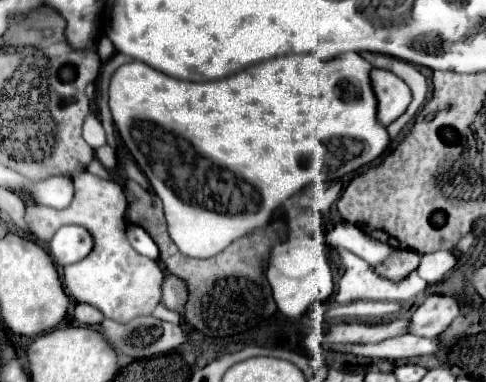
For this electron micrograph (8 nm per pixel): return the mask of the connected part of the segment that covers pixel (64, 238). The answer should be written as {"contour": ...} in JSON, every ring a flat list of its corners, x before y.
{"contour":[[79,225,61,227,49,241,49,253,57,265,71,265,87,257,93,249,93,237]]}

